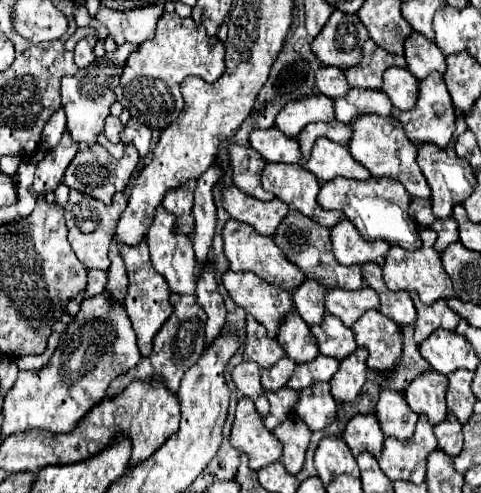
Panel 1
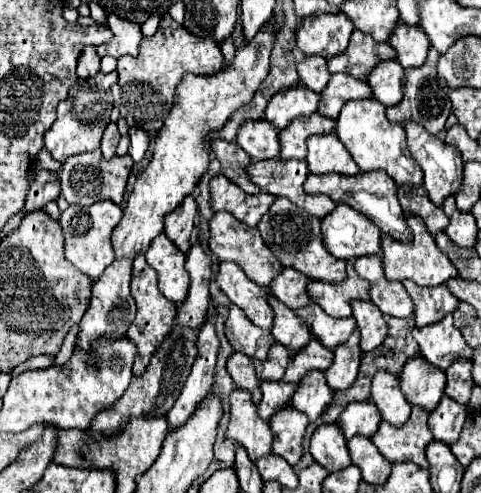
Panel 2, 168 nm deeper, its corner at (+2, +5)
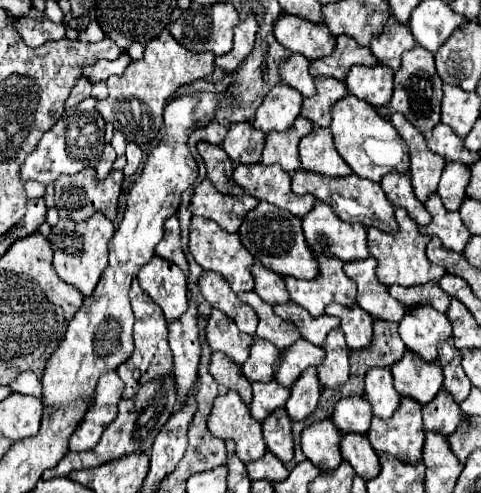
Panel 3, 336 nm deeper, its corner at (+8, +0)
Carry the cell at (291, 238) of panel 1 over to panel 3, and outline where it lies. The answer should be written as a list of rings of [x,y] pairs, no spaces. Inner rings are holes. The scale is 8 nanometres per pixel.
[[[258,203],[252,211],[246,213],[238,229],[238,237],[258,263],[278,275],[292,275],[302,279],[312,279],[312,275],[316,275],[316,261],[304,239],[300,219],[288,215],[288,211],[280,211],[280,207],[272,207],[270,203]]]

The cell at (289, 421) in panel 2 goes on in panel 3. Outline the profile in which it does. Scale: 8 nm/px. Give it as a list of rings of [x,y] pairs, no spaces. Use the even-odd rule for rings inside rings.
[[[284,407],[272,411],[272,415],[268,415],[268,419],[262,421],[262,429],[264,429],[264,441],[268,451],[272,451],[282,463],[292,461],[294,441],[292,441],[290,419]]]

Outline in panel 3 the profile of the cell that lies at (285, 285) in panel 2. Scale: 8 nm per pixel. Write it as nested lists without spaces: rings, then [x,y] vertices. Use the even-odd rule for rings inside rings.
[[[254,263],[250,267],[250,273],[254,275],[254,291],[270,305],[286,303],[288,291],[284,287],[284,281],[278,273],[272,273],[270,269],[264,269],[260,263]]]

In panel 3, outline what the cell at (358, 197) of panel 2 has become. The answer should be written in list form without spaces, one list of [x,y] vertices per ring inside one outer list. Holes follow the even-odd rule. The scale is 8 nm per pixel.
[[[296,169],[292,173],[292,191],[296,195],[314,195],[316,199],[328,203],[332,207],[332,211],[348,223],[362,223],[378,227],[382,231],[396,231],[396,219],[394,219],[394,207],[392,203],[388,203],[380,183],[372,183],[368,179],[360,179],[358,175],[348,175],[348,177],[324,177],[320,173],[314,171],[304,171],[304,169]]]

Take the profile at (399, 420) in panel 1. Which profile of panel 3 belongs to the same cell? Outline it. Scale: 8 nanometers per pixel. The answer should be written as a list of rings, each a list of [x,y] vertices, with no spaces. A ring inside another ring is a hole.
[[[372,367],[366,373],[366,399],[370,401],[374,415],[380,419],[390,419],[400,403],[400,393],[394,389],[390,367]]]

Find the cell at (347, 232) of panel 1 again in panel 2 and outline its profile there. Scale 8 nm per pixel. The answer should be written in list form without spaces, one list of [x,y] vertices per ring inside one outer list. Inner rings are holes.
[[[338,204],[334,212],[322,218],[322,238],[334,258],[350,260],[380,252],[382,232],[366,216],[350,206]]]

